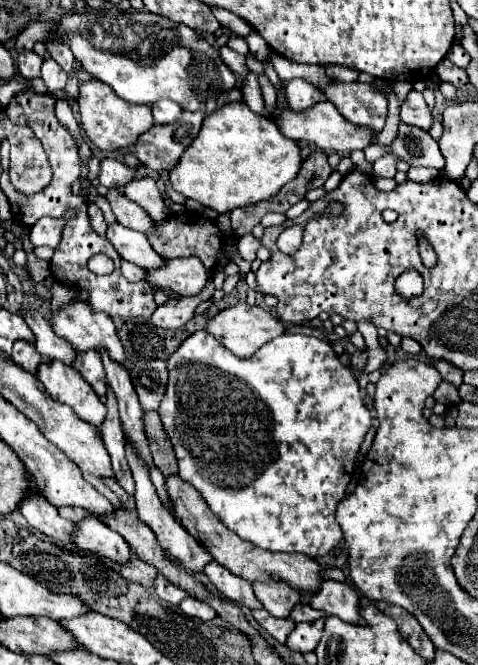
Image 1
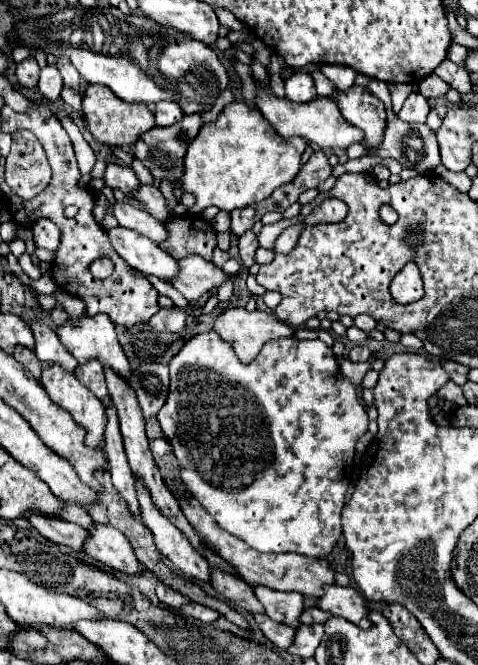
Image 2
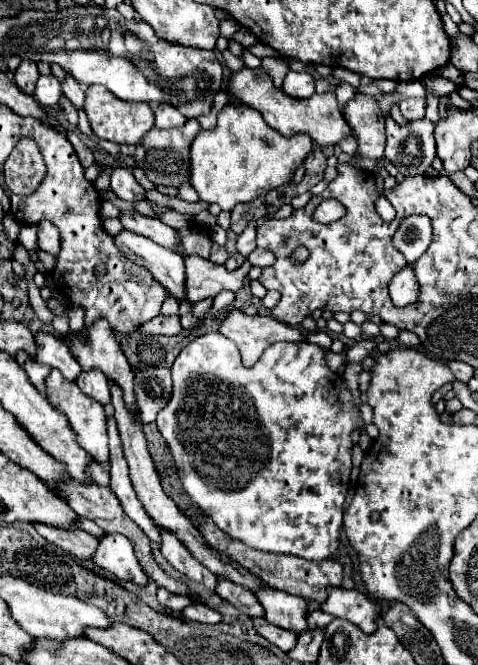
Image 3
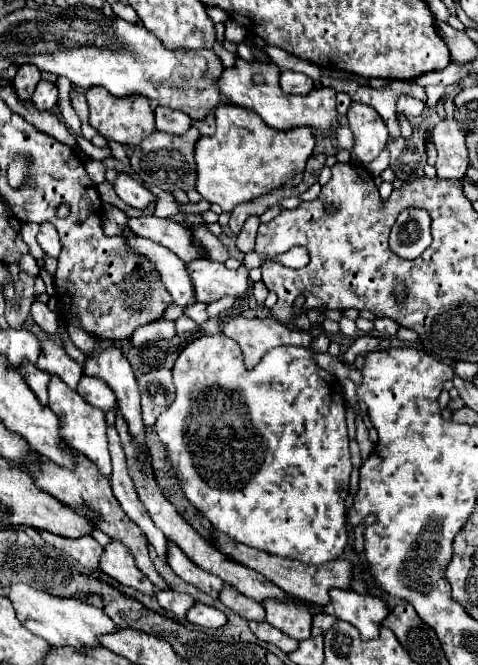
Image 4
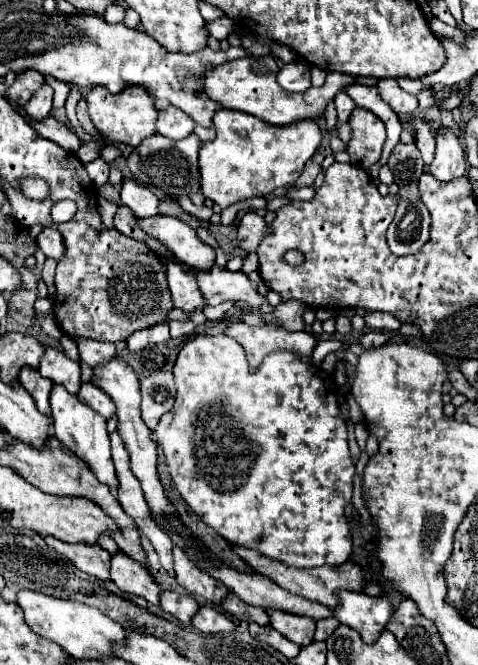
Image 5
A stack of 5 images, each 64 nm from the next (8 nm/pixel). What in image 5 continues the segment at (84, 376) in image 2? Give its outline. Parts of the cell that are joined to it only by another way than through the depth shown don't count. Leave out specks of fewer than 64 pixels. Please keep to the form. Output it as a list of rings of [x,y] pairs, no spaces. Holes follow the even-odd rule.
[[[82,384],[80,392],[78,392],[78,400],[82,404],[90,406],[100,416],[104,416],[106,420],[110,420],[116,412],[116,406],[112,404],[112,400],[104,392],[100,392],[100,388],[96,388],[94,384]]]

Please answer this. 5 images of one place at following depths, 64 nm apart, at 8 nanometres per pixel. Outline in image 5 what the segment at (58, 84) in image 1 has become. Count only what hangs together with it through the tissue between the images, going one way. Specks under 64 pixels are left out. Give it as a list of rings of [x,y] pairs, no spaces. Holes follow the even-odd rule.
[[[44,84],[40,90],[36,90],[32,94],[32,98],[28,100],[28,104],[24,106],[26,116],[30,120],[34,120],[34,122],[44,120],[50,114],[50,110],[52,110],[52,94],[54,92],[52,92],[52,88],[48,84]]]

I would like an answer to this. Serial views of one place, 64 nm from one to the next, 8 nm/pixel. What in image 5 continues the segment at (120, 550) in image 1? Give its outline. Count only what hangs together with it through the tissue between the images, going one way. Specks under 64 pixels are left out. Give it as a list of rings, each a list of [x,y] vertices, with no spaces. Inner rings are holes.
[[[124,554],[112,556],[110,576],[122,592],[142,596],[154,606],[160,604],[160,592],[162,590],[160,590],[158,582],[152,578],[152,574],[140,562],[136,562]]]

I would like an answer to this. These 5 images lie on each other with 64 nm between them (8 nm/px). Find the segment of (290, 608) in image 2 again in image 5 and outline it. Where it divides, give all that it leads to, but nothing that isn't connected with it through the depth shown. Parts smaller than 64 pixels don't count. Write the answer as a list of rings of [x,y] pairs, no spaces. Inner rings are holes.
[[[268,610],[268,616],[270,616],[270,626],[278,630],[282,636],[286,636],[288,640],[292,640],[294,644],[298,644],[300,648],[312,644],[316,630],[314,620],[308,620],[306,616],[286,614],[280,610]]]

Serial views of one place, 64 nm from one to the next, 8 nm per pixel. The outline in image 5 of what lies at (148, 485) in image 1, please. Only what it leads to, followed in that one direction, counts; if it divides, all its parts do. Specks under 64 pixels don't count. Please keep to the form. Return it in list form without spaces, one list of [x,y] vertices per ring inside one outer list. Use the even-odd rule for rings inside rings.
[[[174,546],[174,570],[176,570],[176,582],[194,596],[200,596],[212,604],[220,604],[228,594],[228,588],[224,588],[220,580],[208,576],[204,570],[192,564],[192,560],[184,556],[180,546]]]

